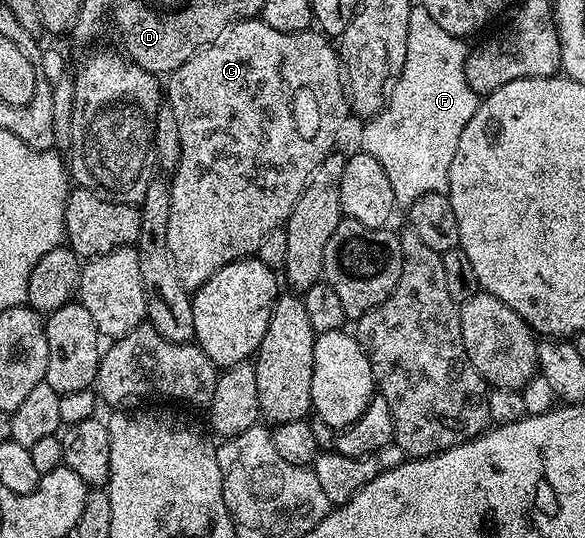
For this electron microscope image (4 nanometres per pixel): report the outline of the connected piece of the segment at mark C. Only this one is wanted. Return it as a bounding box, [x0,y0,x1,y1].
[167,17,351,293]

